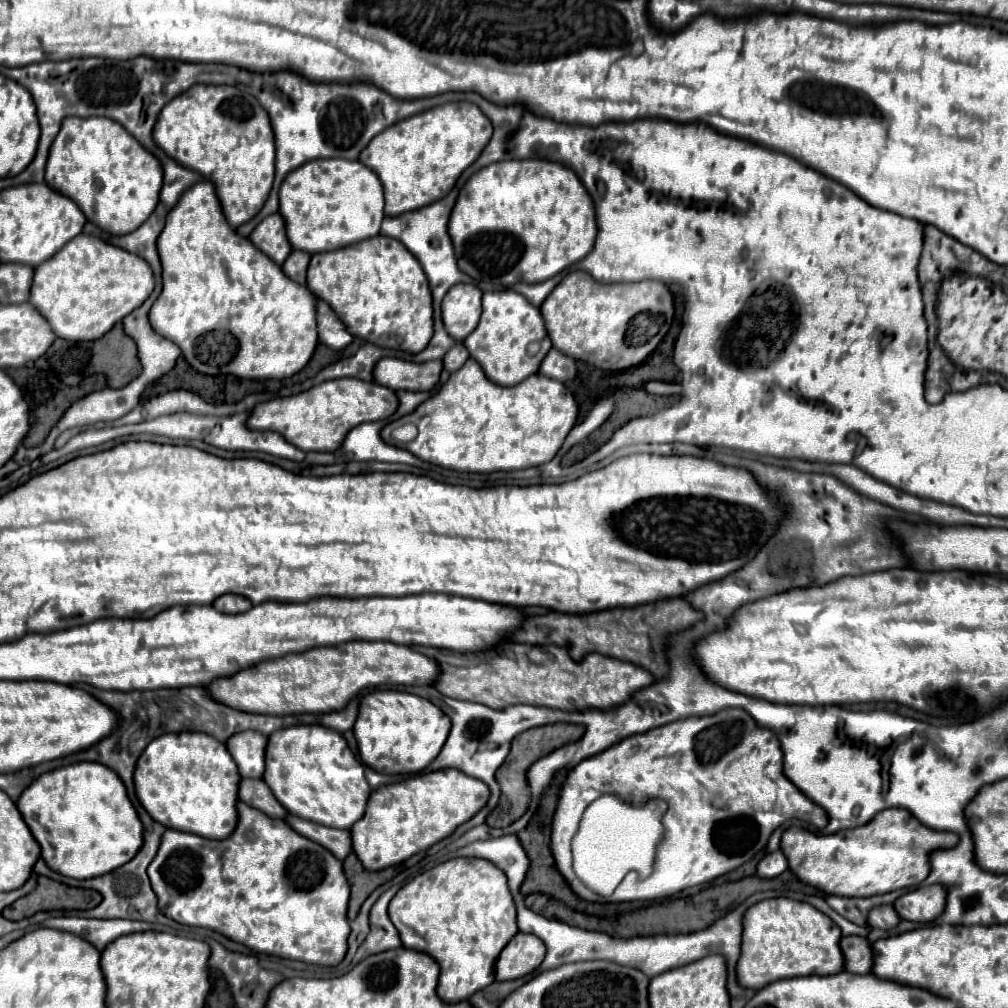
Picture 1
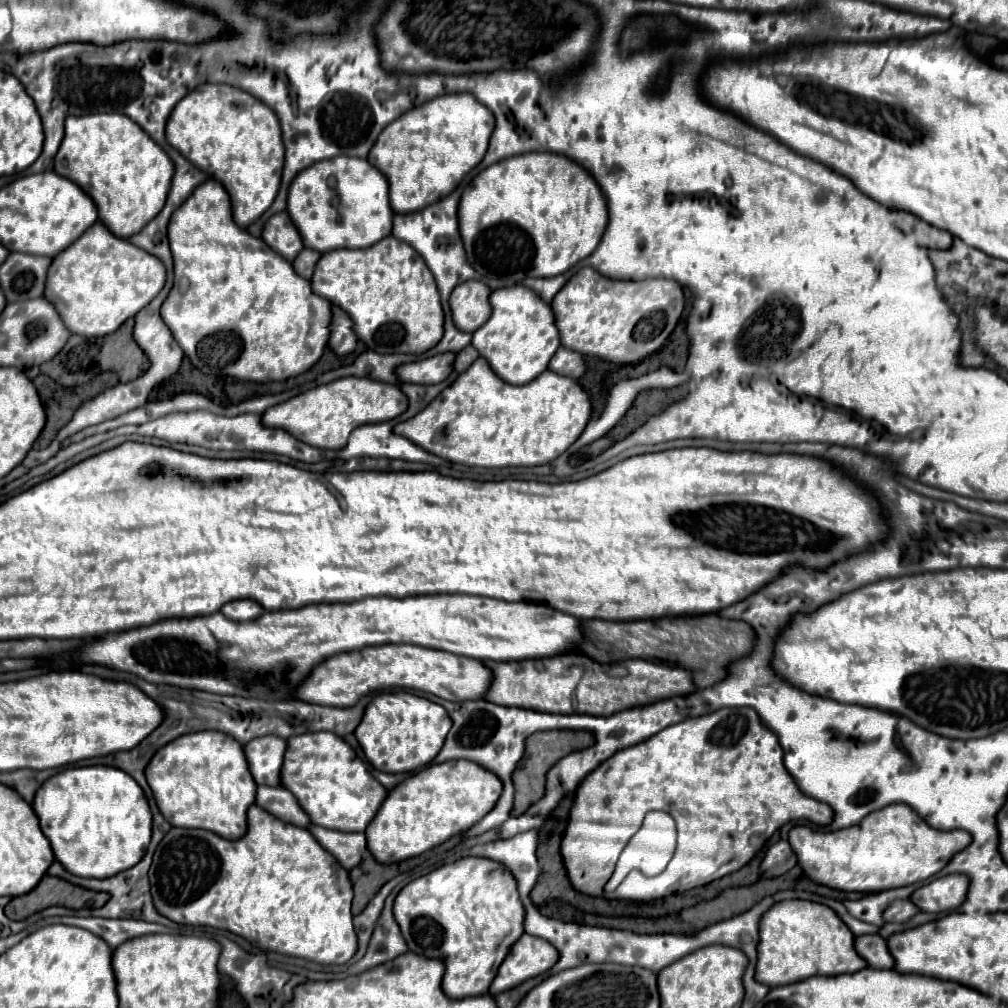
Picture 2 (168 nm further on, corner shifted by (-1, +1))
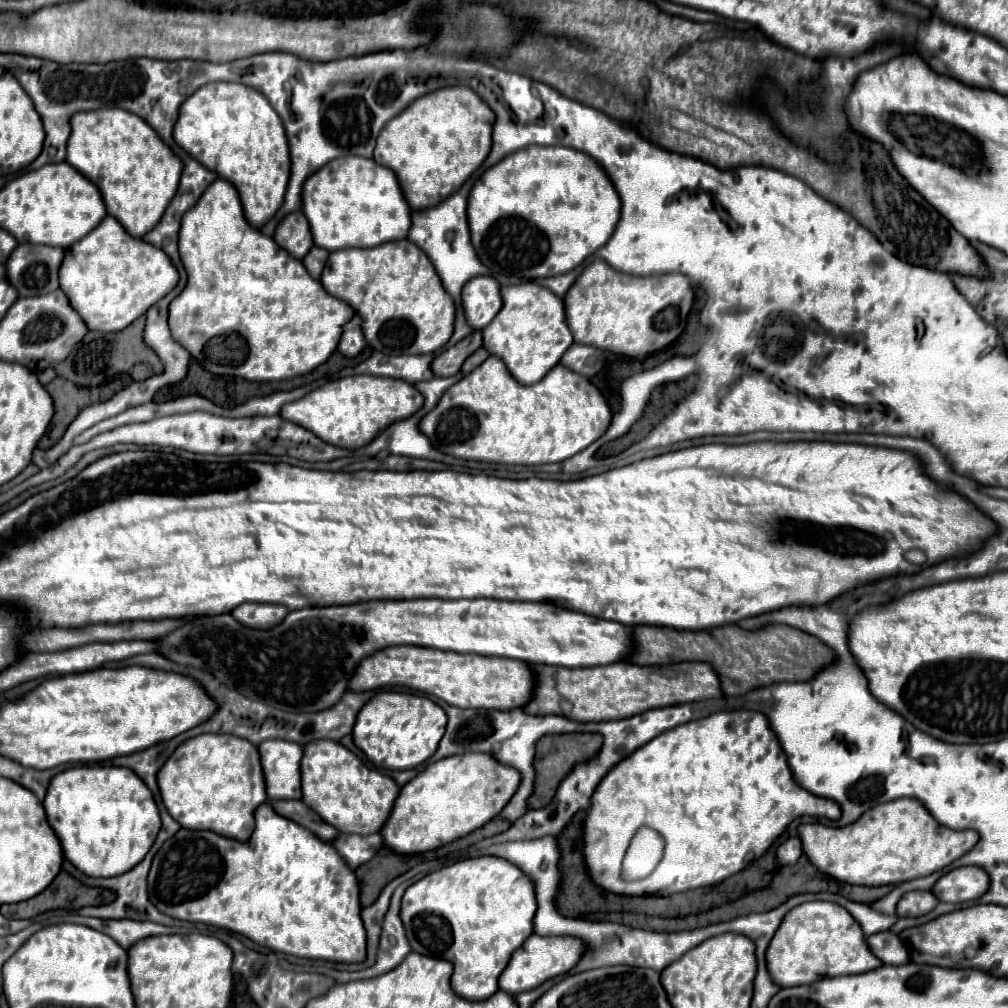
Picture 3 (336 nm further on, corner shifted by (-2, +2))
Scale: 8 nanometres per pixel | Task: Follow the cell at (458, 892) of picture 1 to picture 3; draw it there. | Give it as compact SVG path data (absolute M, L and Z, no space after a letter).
M485 855L485 857L471 857L471 859L457 861L413 883L403 895L401 919L411 949L427 957L451 961L455 967L451 977L453 991L463 999L483 1001L499 989L497 979L507 967L513 951L519 949L519 945L533 933L535 907L537 907L537 899L535 899L535 885L531 877L503 857Z

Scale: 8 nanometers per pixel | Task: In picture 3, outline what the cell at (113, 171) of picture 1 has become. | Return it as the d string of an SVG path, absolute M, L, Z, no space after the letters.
M99 109L99 111L83 111L71 117L71 137L67 143L67 163L71 163L79 173L83 173L89 181L93 181L107 205L107 213L115 217L133 237L143 237L149 233L165 213L165 203L169 205L183 171L181 159L159 139L159 135L139 119L135 113L127 113L123 109Z

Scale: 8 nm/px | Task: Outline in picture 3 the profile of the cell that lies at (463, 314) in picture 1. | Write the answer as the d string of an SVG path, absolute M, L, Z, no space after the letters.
M493 277L471 279L467 287L463 287L463 307L467 323L473 329L487 327L503 307L497 279Z

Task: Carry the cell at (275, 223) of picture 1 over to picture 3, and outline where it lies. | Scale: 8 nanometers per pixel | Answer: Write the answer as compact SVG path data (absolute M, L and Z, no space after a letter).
M295 211L295 213L287 215L279 223L273 239L279 243L279 247L289 251L295 259L303 259L307 255L307 251L313 247L311 229L309 229L309 223L307 223L307 217L303 215L303 211Z

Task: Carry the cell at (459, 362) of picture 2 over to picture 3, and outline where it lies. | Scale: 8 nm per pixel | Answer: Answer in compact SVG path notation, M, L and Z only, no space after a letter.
M479 349L479 351L475 351L465 363L463 363L463 367L461 367L461 373L463 375L467 375L467 373L471 373L475 367L479 367L487 357L489 357L491 353L487 351L487 349Z

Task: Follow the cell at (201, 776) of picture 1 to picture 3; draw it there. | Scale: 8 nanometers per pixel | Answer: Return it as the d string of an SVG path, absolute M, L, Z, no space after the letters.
M207 733L179 745L161 767L159 789L169 815L185 829L209 829L217 835L247 841L255 829L253 813L267 801L259 751L237 735Z

